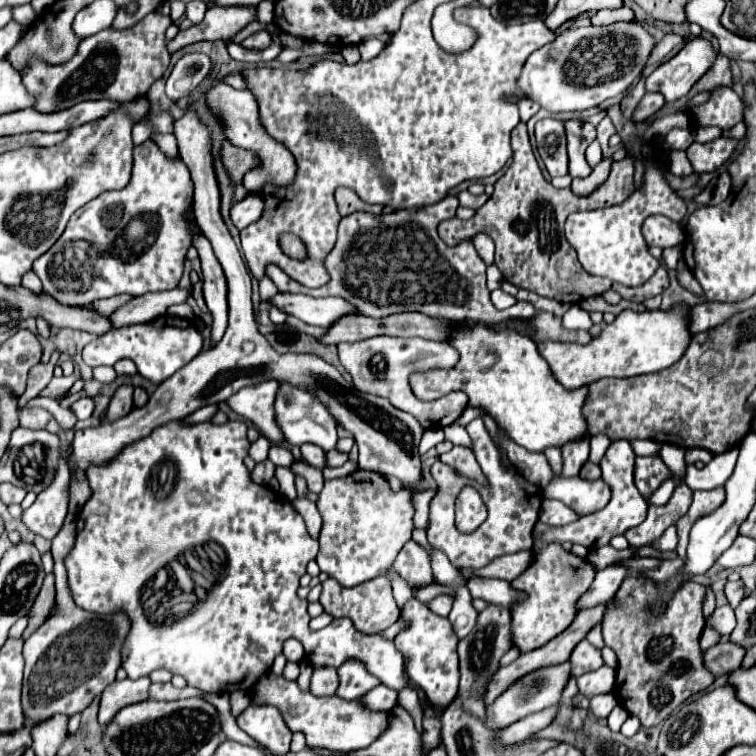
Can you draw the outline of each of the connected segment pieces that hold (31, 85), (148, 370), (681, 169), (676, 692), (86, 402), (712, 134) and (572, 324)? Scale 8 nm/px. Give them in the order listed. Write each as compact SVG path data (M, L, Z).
M158 11L146 15L130 29L106 29L80 41L72 59L60 65L50 65L40 57L32 57L22 71L28 93L34 93L34 109L40 113L54 113L70 109L80 101L98 101L114 97L114 101L130 101L148 89L170 67L170 53L166 49L166 29L174 21Z
M162 315L148 323L110 329L110 333L100 335L98 339L94 339L92 343L84 347L82 359L86 365L98 367L98 365L114 365L118 359L128 357L136 363L138 373L142 377L154 383L162 383L172 373L176 373L180 367L184 367L186 361L194 359L200 349L202 349L202 335L194 327L194 321L172 317L172 315Z
M672 151L668 157L668 171L674 175L690 175L694 169L684 151Z
M628 573L602 619L604 643L618 655L616 685L612 693L630 715L640 719L642 727L658 725L688 697L704 691L714 681L714 675L702 665L702 649L698 645L706 625L702 615L704 587L692 581L690 585L682 585L682 589L666 601L666 617L654 621L654 625L646 625L644 607L650 599L658 597L658 585L662 583L640 573Z
M82 397L70 405L70 411L76 415L76 419L88 419L94 411L94 403L90 397Z
M704 127L704 129L694 129L692 131L692 137L694 137L694 141L698 141L698 143L710 143L710 141L714 141L714 139L718 139L722 135L722 129L718 129L718 127Z
M572 305L564 315L562 315L562 327L564 329L584 329L584 331L590 331L592 327L592 319L590 319L590 313L580 309L578 305Z

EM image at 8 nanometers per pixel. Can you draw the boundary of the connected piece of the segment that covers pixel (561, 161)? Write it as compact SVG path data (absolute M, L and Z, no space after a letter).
M542 119L536 123L536 143L538 153L550 173L550 177L568 175L568 155L566 155L566 135L564 125L558 119Z

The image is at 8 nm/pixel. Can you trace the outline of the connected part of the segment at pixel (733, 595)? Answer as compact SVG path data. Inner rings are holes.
M740 579L740 581L736 581L736 583L726 583L726 597L728 597L728 601L730 601L730 605L732 607L738 607L738 603L740 603L740 599L744 599L744 581Z

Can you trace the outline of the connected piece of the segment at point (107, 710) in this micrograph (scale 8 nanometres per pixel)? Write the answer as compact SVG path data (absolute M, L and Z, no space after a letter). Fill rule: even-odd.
M142 677L136 681L132 681L132 679L114 681L100 697L100 711L98 711L100 727L104 729L106 725L110 725L114 715L120 709L124 709L126 705L148 699L148 685L150 685L148 677Z

